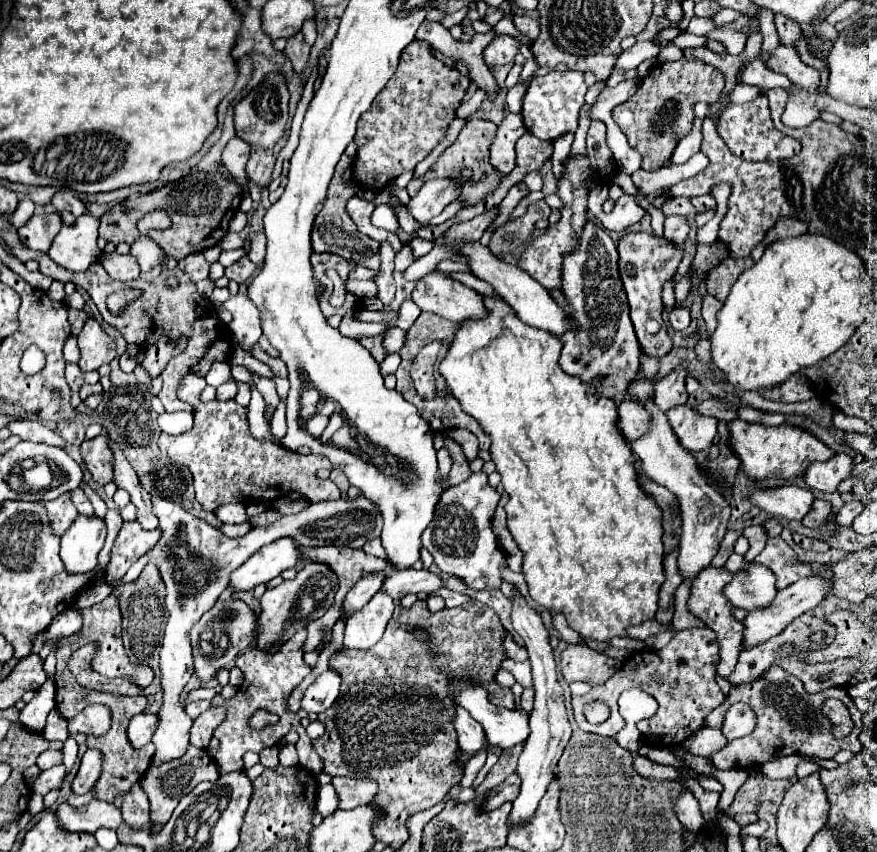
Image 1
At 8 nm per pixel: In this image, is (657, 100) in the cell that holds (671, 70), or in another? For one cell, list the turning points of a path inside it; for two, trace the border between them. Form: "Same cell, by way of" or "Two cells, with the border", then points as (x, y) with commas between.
Same cell, by way of (662, 84)

